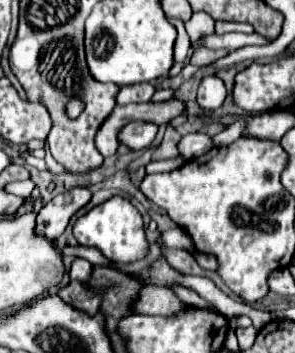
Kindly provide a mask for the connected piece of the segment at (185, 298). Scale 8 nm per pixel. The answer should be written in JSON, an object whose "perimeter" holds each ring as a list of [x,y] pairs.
{"perimeter":[[[176,285],[172,286],[170,289],[173,290],[180,300],[188,305],[199,306],[200,308],[209,308],[216,311],[216,308],[212,304],[205,301],[205,299],[198,296],[195,291],[189,288]]]}

